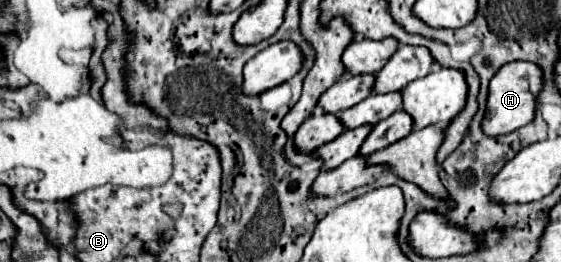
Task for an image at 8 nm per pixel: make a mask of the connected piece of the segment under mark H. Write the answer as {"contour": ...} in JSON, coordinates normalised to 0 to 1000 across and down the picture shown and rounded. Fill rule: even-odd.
{"contour":[[[907,237],[875,298],[868,351],[868,427],[857,466],[857,496],[882,527],[893,511],[907,511],[936,473],[943,473],[954,443],[957,344],[964,344],[964,267],[950,252],[950,237]]]}

